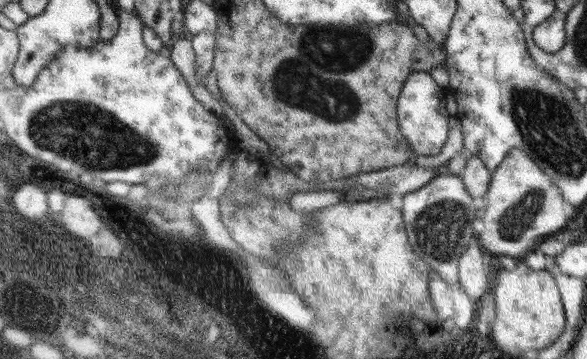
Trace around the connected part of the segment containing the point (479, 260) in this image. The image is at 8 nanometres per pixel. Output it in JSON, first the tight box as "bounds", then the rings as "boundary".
{"bounds":[459,245,489,301],"boundary":[[[478,245],[471,246],[459,259],[459,278],[468,294],[480,301],[489,289],[489,278],[483,272],[483,250]]]}

